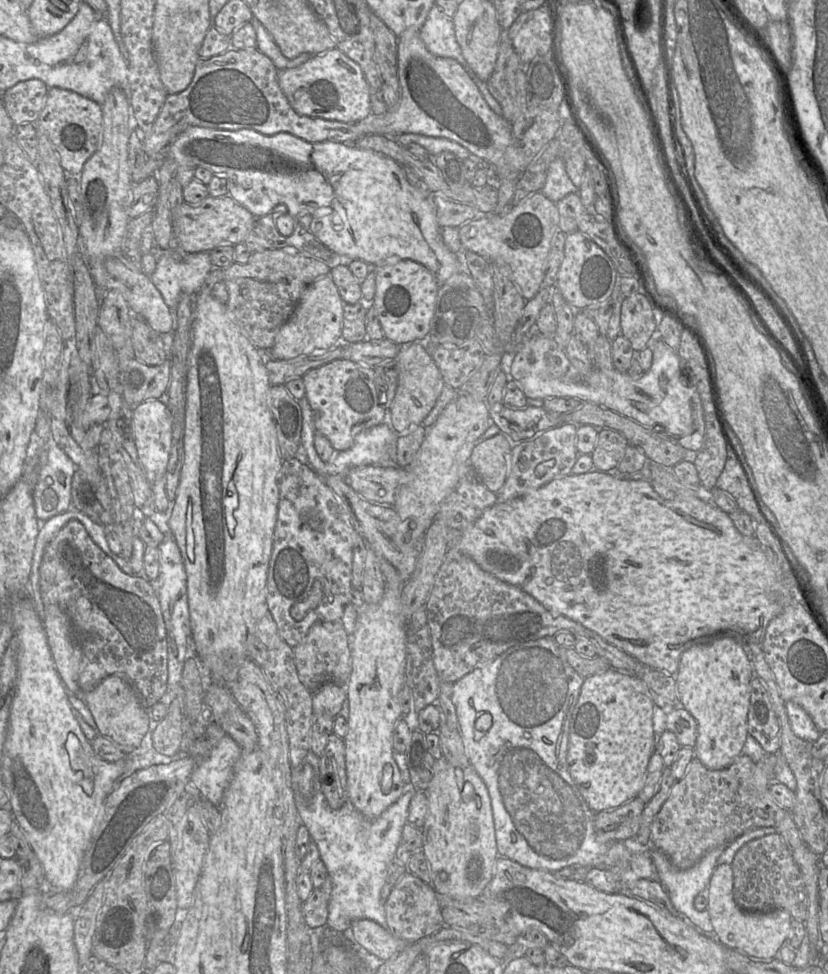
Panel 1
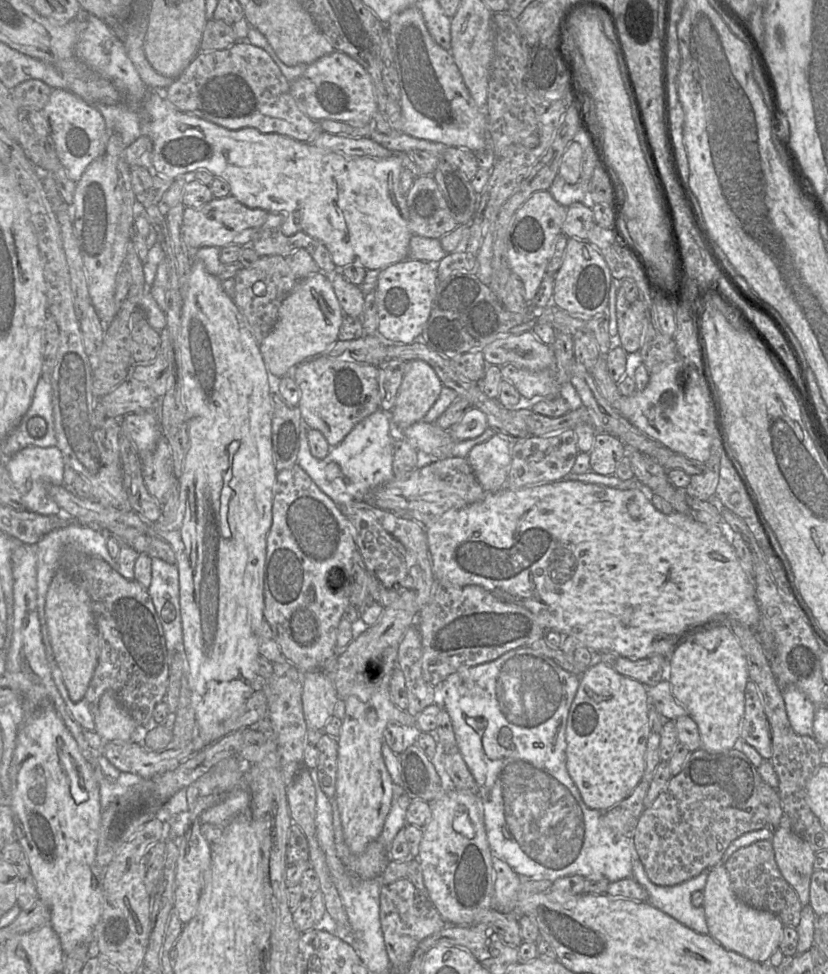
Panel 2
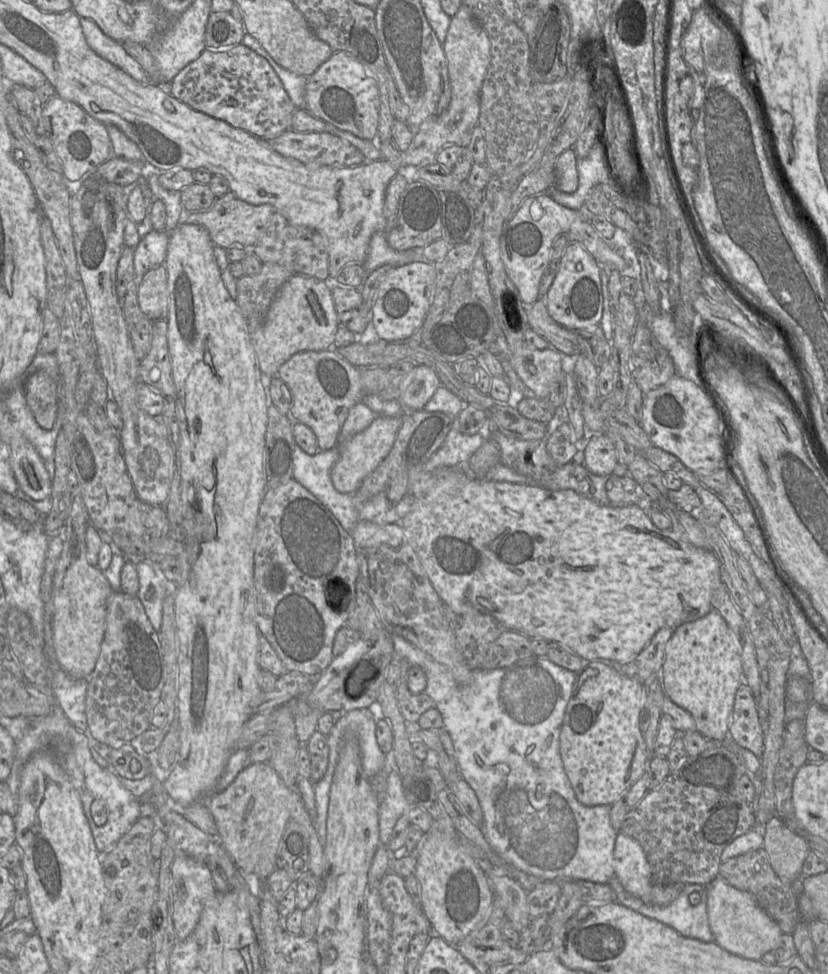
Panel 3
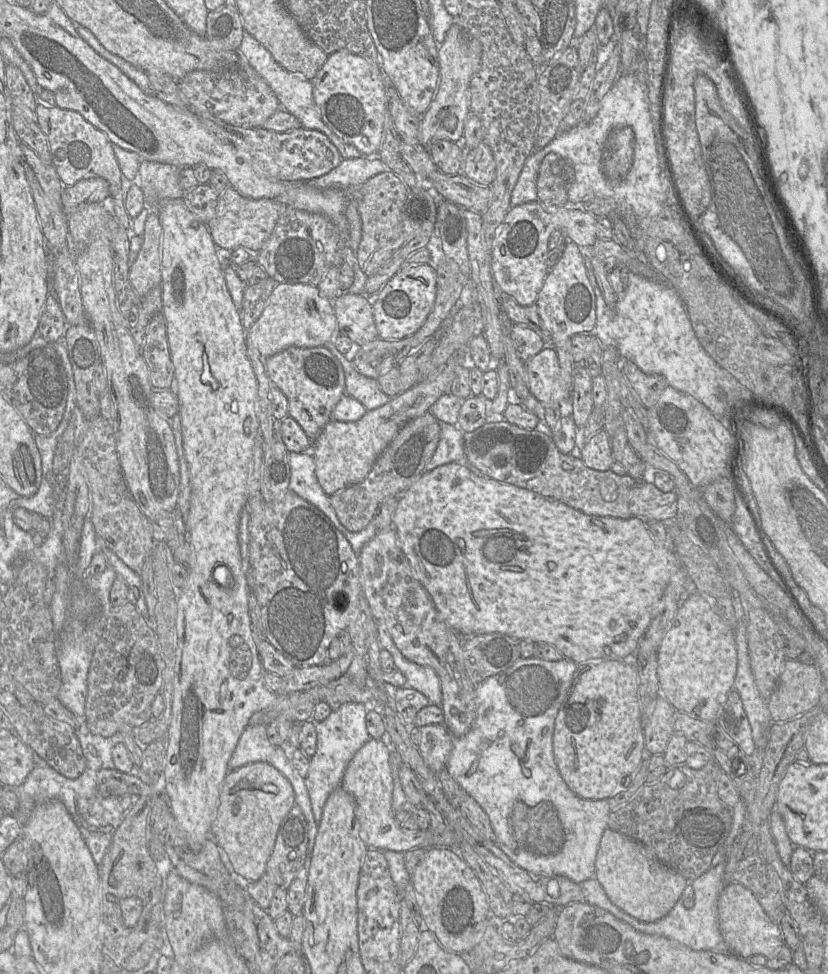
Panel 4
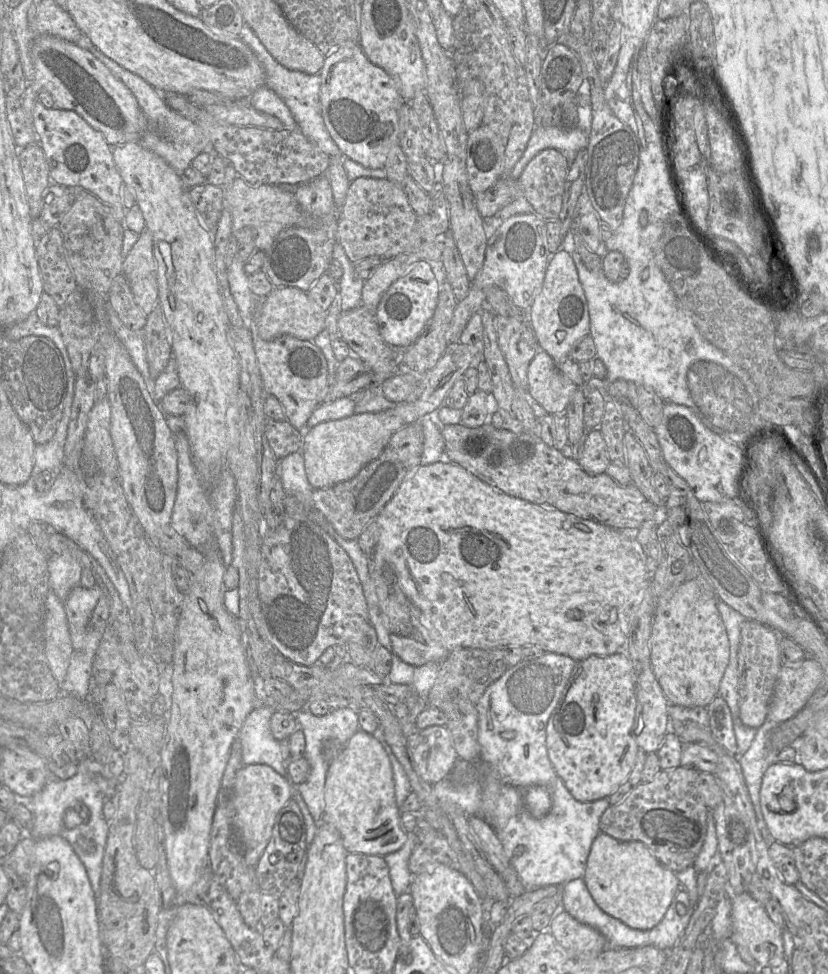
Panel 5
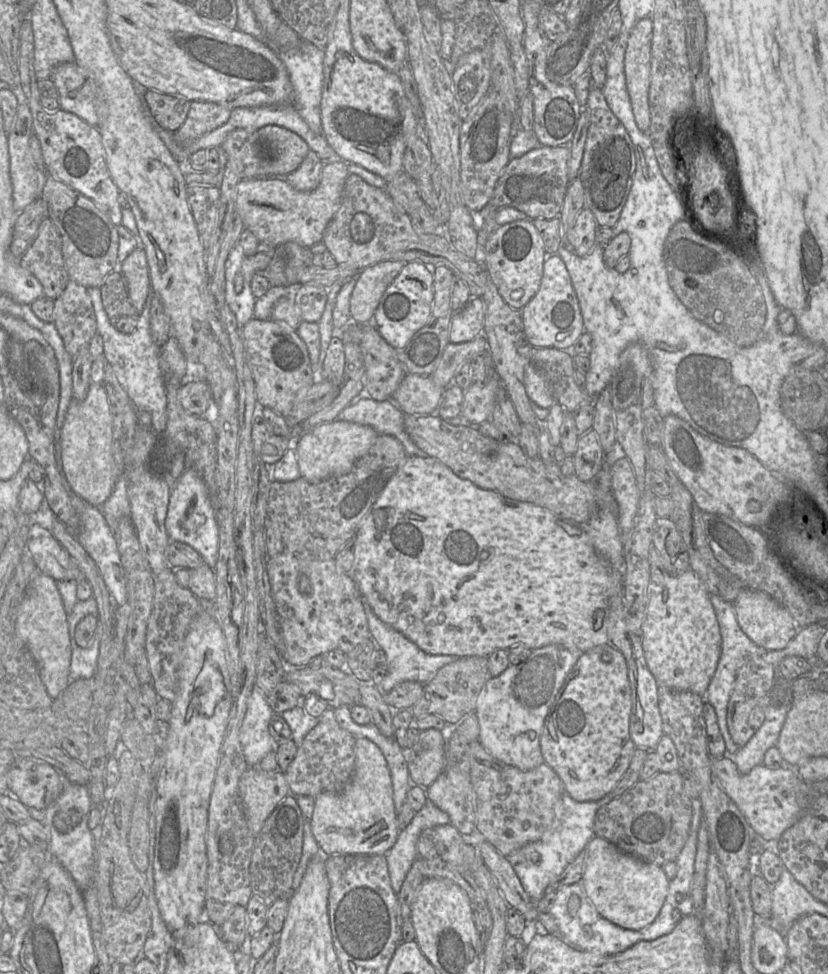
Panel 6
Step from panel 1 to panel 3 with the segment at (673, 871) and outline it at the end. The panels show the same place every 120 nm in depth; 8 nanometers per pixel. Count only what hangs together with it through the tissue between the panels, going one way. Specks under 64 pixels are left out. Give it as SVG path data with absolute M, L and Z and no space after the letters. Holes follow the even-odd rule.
M616 877L610 879L607 882L609 886L613 889L615 893L615 901L619 903L621 901L627 908L630 908L648 918L652 918L663 924L666 924L673 929L675 929L680 935L697 939L703 942L713 942L715 941L714 935L710 928L709 918L708 918L708 908L707 908L707 885L702 884L686 884L680 895L673 900L670 904L666 906L658 906L654 904L649 904L643 902L641 899L629 894L621 885ZM693 892L699 892L701 895L701 901L697 906L693 906L689 902L689 895Z

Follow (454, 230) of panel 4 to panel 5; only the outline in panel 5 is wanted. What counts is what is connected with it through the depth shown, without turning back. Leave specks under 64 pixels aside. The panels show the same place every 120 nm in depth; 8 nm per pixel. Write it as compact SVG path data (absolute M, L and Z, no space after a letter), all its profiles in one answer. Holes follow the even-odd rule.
M449 229L445 232L445 242L441 260L456 300L463 300L468 294L471 281L467 276L459 250Z

